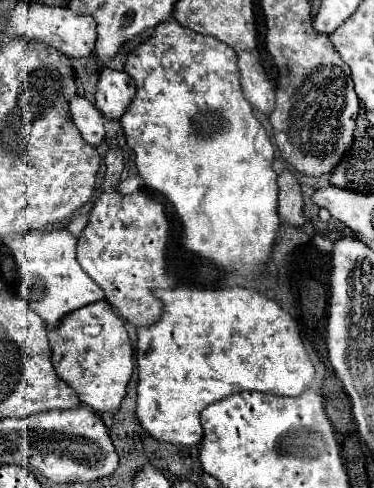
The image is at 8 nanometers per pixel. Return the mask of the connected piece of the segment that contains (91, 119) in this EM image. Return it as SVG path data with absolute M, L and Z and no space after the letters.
M75 96L69 100L71 102L71 116L73 122L77 124L79 132L83 134L83 140L91 146L101 146L105 138L105 128L103 128L103 116L101 112L83 96Z

